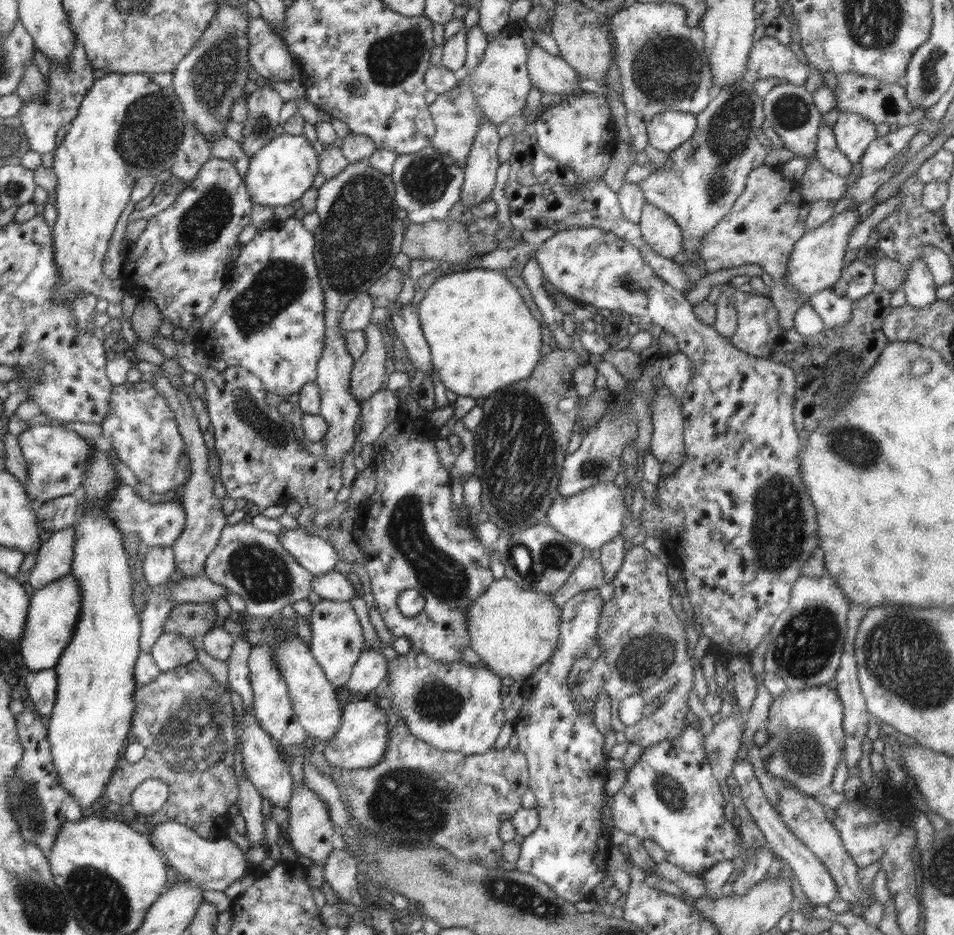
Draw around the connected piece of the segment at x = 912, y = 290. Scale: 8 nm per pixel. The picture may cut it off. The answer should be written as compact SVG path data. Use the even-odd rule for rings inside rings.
M916 259L906 270L901 289L905 292L907 303L921 309L923 306L932 306L937 301L936 286L928 265L923 259Z

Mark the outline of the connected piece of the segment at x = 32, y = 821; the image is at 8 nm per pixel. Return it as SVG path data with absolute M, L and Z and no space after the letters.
M25 708L16 716L19 743L23 746L23 757L9 780L9 807L14 815L20 836L27 843L35 844L48 856L58 830L65 822L78 822L85 815L80 803L61 785L59 772L53 765L48 729L40 721L42 716Z

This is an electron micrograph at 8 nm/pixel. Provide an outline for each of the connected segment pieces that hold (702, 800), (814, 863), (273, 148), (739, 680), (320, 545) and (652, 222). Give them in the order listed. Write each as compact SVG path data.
M689 721L682 734L672 742L662 741L661 747L644 750L640 762L627 772L624 786L613 796L612 820L609 823L609 827L618 828L641 840L653 840L664 850L665 860L681 867L688 874L698 876L724 860L737 861L743 848L738 827L724 815L727 800L723 797L719 780L712 774L712 767L705 757L704 737L700 728Z
M737 758L734 761L731 775L734 776L740 786L739 796L744 801L744 806L752 815L752 818L760 828L762 835L765 836L765 844L773 851L775 856L784 859L789 864L807 898L816 906L827 905L829 902L832 902L832 900L838 899L839 894L837 893L837 886L835 885L831 874L826 870L822 861L819 860L805 844L802 844L802 842L799 841L799 838L786 827L786 824L781 819L781 815L773 808L771 802L766 798L749 761L741 761Z
M280 134L249 160L248 173L243 179L252 203L270 207L292 205L312 187L314 176L319 172L318 163L314 146L302 134Z
M731 658L730 670L732 670L732 678L734 678L734 694L742 711L748 712L752 706L752 702L756 699L758 683L756 682L756 674L750 671L749 659Z
M284 529L279 540L305 570L316 576L334 572L340 559L332 544L317 535L305 533L302 529Z
M646 202L644 208L642 208L642 218L640 218L638 225L643 239L650 245L650 248L655 250L660 256L672 259L675 254L682 252L682 231L678 224L676 224L676 221L661 209Z

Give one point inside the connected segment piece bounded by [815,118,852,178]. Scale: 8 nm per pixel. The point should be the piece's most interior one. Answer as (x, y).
(833, 159)

